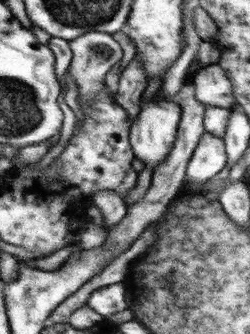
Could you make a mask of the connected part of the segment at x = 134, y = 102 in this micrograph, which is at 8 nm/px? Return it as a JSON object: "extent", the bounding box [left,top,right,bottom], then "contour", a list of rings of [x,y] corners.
{"extent":[114,57,147,121],"contour":[[[133,57],[118,75],[118,87],[114,94],[116,103],[125,108],[128,121],[139,114],[141,93],[145,90],[147,80],[142,64]]]}

